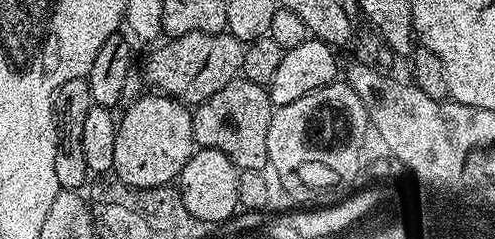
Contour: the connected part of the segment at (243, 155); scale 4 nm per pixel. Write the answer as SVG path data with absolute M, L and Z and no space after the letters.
M246 79L225 83L217 95L194 106L191 122L196 146L221 151L221 155L229 158L240 171L265 169L268 166L267 144L272 112L271 95L264 86Z

